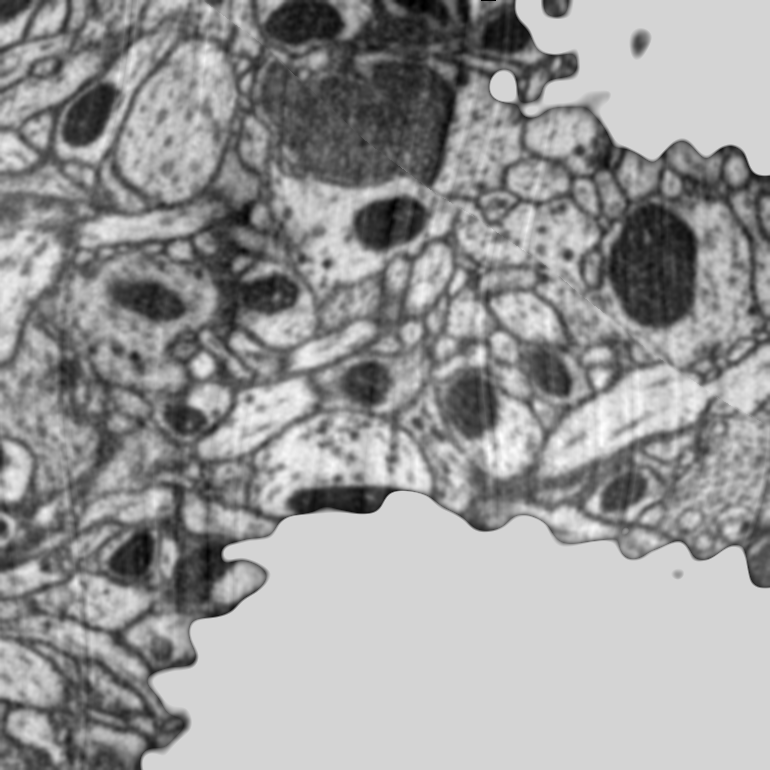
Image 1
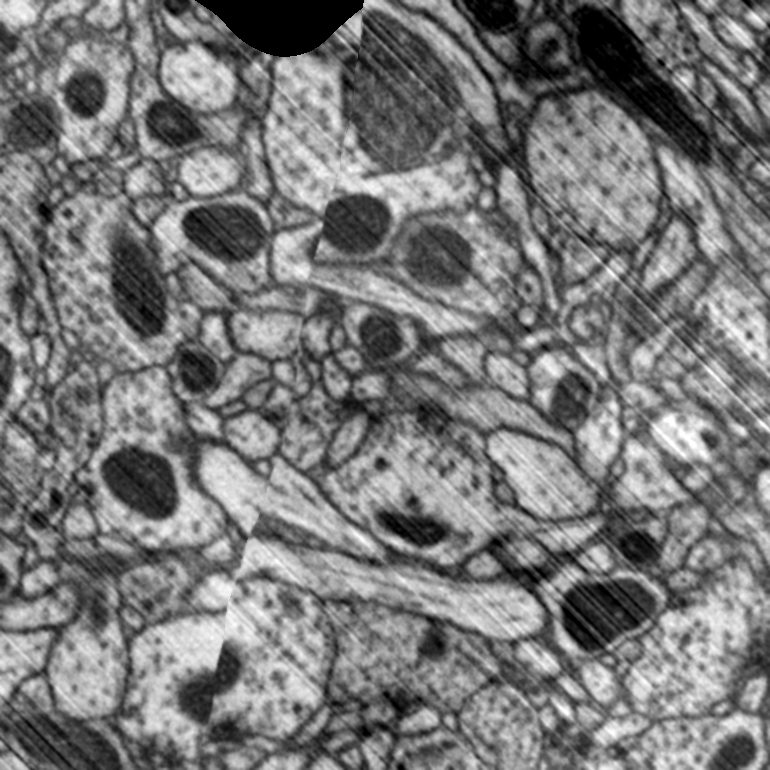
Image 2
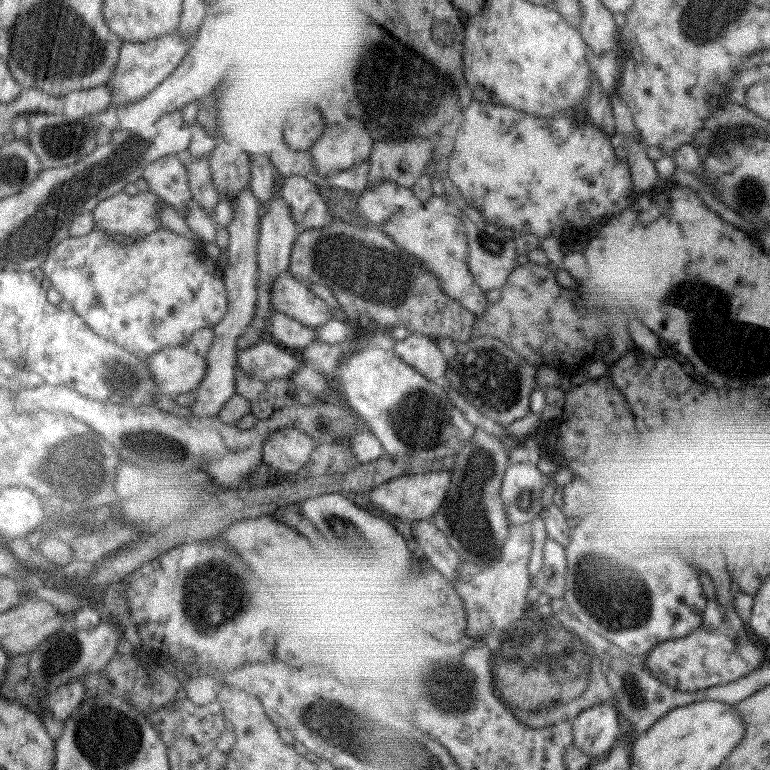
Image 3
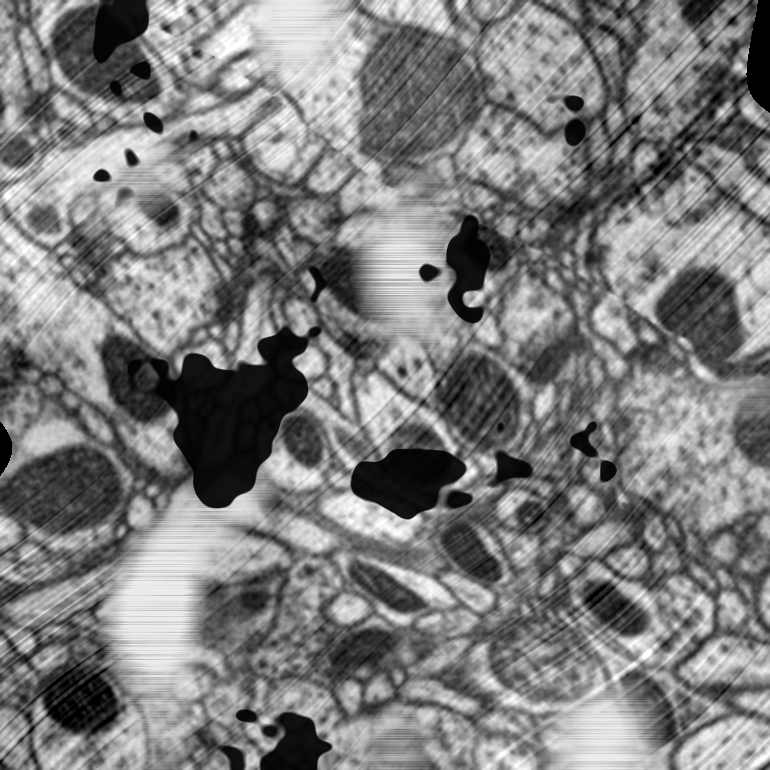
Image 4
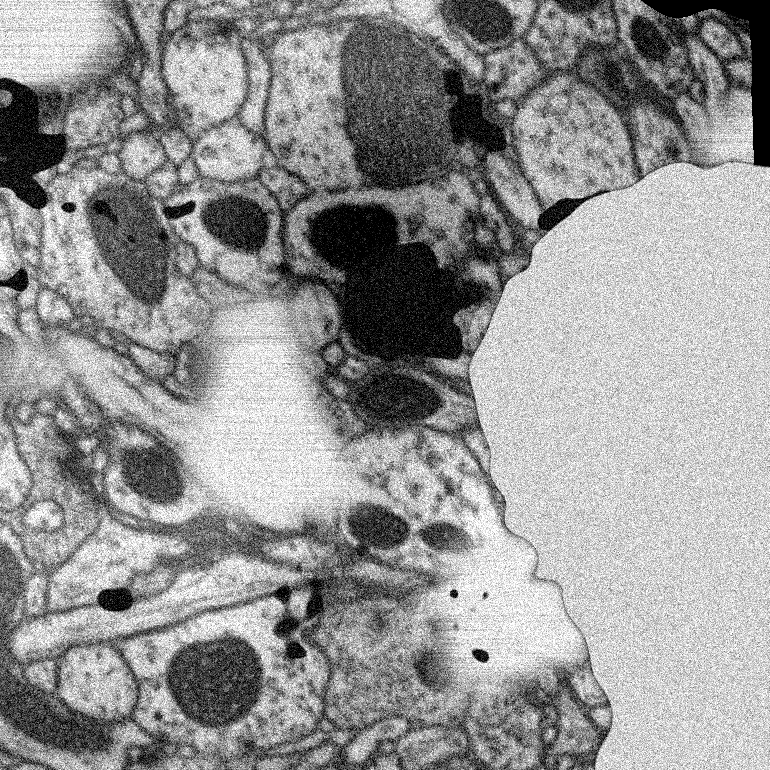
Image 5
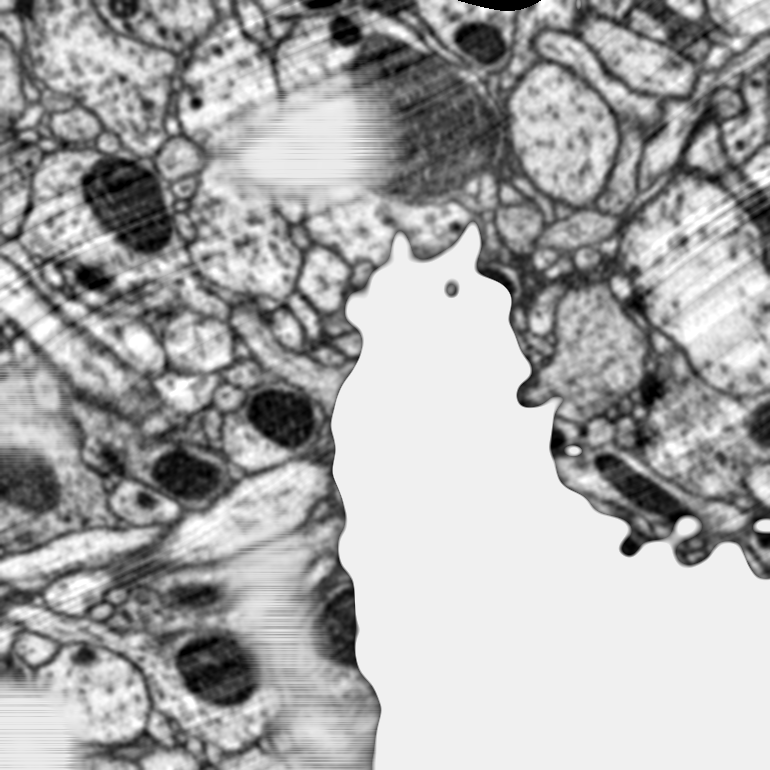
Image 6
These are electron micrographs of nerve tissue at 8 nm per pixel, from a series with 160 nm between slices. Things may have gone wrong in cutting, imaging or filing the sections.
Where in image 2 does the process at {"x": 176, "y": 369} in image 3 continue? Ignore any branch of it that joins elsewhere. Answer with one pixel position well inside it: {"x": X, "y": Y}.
{"x": 278, "y": 336}

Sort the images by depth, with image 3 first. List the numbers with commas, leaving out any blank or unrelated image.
3, 4, 6, 1, 5, 2

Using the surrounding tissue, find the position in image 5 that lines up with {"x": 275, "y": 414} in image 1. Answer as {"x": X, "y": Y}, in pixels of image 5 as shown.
{"x": 471, "y": 434}

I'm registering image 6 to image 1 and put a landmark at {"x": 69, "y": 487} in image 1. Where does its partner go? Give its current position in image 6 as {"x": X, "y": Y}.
{"x": 689, "y": 495}

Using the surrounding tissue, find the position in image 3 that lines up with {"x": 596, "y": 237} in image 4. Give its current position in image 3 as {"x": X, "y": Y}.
{"x": 591, "y": 251}

